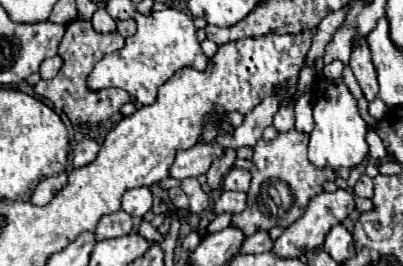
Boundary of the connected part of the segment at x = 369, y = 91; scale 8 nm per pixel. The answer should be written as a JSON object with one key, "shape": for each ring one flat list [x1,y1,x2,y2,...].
{"shape":[[361,42,361,46,351,52,351,70,357,78,357,84,363,90,363,96,367,98,367,102,373,102,377,98,379,86,377,86,377,72,371,62,371,52,365,42]]}

